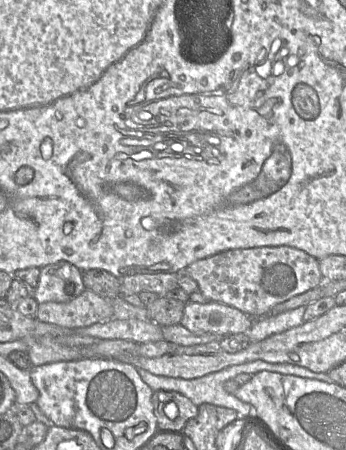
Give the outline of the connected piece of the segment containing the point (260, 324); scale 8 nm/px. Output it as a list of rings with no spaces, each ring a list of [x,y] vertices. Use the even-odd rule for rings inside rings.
[[[300,306],[274,316],[253,318],[252,327],[248,331],[250,343],[260,342],[274,334],[303,324],[305,309],[306,306]]]

